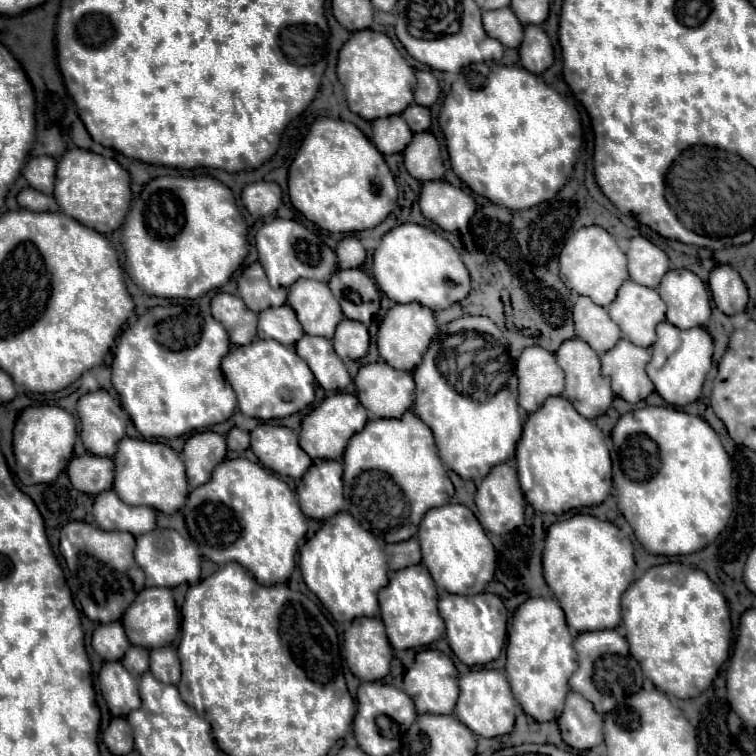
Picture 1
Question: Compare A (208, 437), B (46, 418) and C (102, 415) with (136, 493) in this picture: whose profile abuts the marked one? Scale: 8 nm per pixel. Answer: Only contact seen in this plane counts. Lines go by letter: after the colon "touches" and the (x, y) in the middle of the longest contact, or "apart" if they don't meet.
A: touches (185, 469)
B: apart
C: touches (116, 445)

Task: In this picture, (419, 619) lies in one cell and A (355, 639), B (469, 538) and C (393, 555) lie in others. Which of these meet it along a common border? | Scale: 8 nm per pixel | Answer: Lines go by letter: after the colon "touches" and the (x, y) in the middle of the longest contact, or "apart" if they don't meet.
A: touches (386, 633)
B: touches (430, 576)
C: touches (405, 566)

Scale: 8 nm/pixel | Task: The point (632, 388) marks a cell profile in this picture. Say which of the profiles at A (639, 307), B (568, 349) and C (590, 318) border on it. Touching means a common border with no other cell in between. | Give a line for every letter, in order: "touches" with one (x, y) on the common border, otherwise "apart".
A: touches (634, 343)
B: touches (606, 376)
C: touches (610, 348)

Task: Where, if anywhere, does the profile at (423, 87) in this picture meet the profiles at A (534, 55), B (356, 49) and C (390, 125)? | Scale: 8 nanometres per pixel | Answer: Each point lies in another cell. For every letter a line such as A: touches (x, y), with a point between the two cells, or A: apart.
A: apart
B: touches (414, 85)
C: apart

